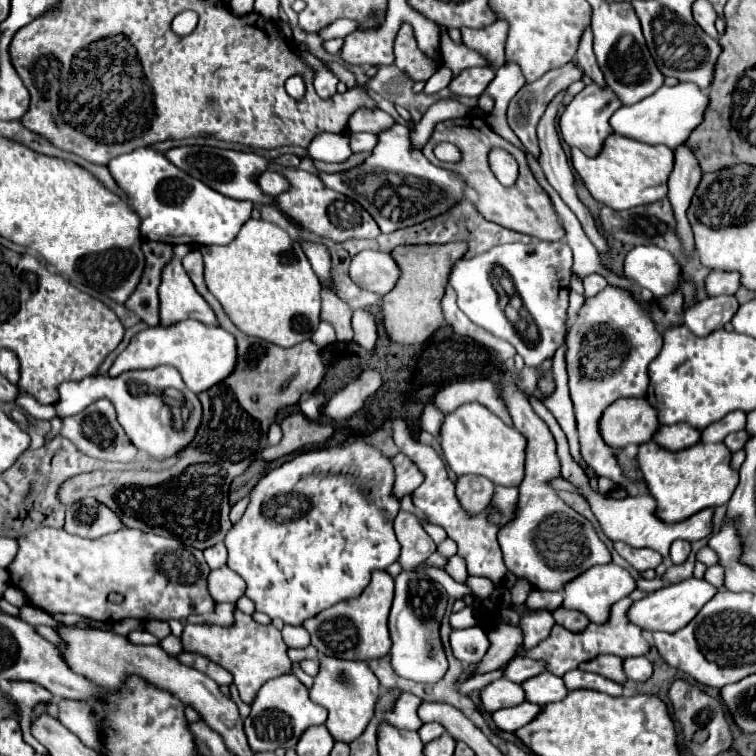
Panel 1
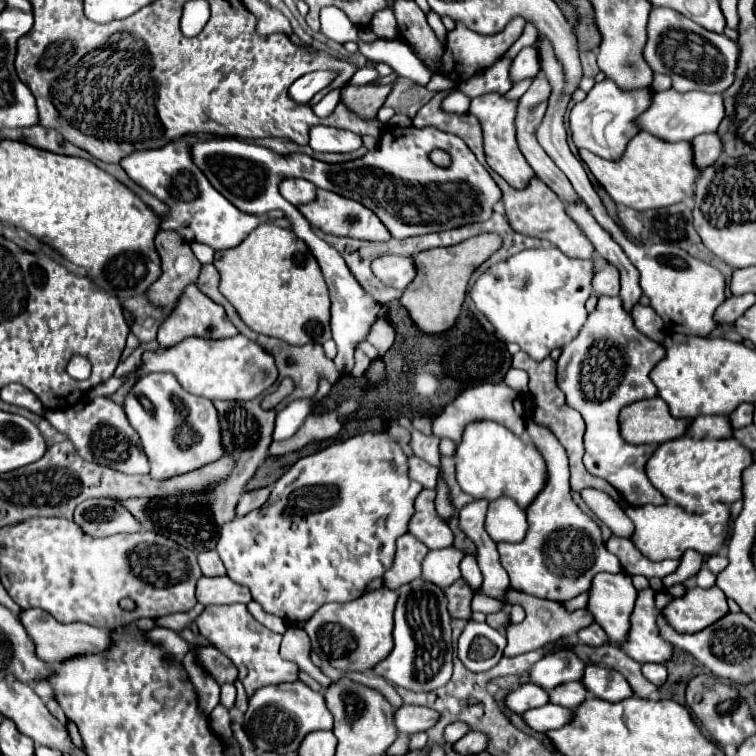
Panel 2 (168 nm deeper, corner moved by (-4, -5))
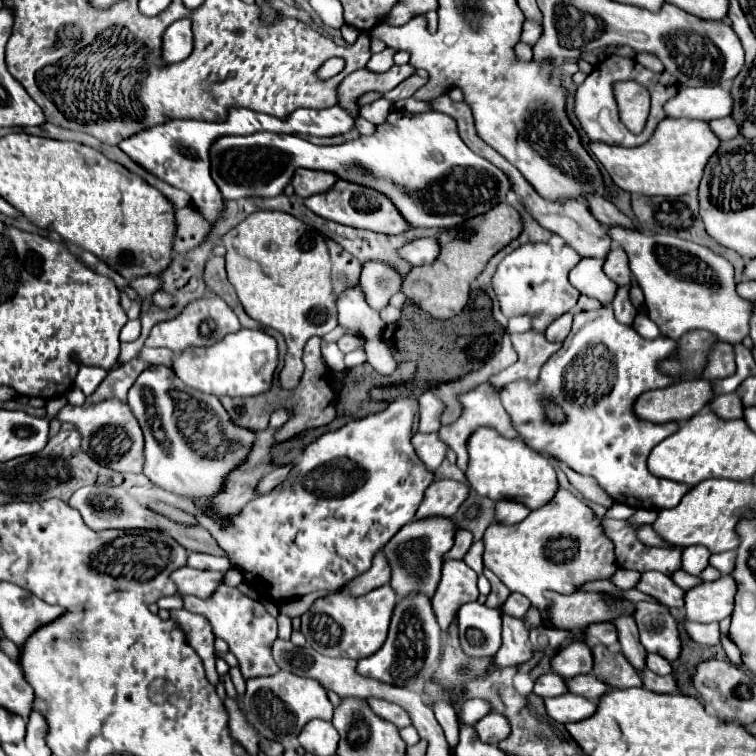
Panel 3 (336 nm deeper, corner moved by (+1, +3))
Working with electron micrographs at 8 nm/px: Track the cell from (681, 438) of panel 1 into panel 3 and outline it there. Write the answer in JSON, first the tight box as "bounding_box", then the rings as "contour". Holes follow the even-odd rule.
{"bounding_box":[710,393,744,419],"contour":[[[738,393],[716,395],[710,401],[710,409],[722,419],[740,419],[744,415],[744,405],[742,405],[742,399]]]}

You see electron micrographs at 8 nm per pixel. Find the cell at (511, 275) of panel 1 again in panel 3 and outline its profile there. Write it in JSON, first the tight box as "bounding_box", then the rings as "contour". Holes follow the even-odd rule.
{"bounding_box":[492,243,580,331],"contour":[[[530,243],[522,245],[510,255],[504,257],[504,261],[498,265],[496,275],[492,279],[494,291],[500,301],[500,309],[506,317],[514,317],[520,313],[532,313],[534,331],[546,331],[546,327],[558,319],[562,313],[576,309],[576,301],[580,297],[580,291],[574,289],[568,281],[568,273],[572,265],[580,261],[580,255],[564,245],[560,249],[554,249],[550,243]]]}

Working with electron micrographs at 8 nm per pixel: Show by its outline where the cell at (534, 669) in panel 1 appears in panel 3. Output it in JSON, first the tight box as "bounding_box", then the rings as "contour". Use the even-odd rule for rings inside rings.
{"bounding_box":[552,641,592,679],"contour":[[[584,641],[570,643],[552,659],[552,669],[566,679],[586,675],[592,671],[592,649]]]}

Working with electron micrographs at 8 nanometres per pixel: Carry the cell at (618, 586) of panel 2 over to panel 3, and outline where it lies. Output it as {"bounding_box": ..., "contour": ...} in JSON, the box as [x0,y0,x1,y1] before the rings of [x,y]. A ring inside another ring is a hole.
{"bounding_box":[612,617,646,673],"contour":[[[618,617],[612,621],[620,629],[620,647],[624,657],[636,667],[638,673],[646,669],[646,649],[638,639],[638,627],[632,617]]]}

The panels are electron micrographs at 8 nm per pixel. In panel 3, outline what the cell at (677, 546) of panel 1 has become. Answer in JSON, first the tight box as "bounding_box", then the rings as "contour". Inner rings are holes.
{"bounding_box":[682,545,710,575],"contour":[[[692,545],[686,547],[682,551],[682,569],[688,571],[690,575],[700,575],[706,567],[708,567],[708,559],[710,559],[710,551],[700,547],[700,545]]]}

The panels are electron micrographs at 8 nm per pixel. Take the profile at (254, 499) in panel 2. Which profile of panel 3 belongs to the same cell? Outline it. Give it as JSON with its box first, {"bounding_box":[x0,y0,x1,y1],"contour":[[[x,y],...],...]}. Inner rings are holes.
{"bounding_box":[260,465,292,493],"contour":[[[280,465],[280,467],[272,469],[272,471],[264,477],[264,481],[260,483],[260,493],[268,493],[268,491],[272,491],[276,485],[280,485],[280,483],[288,477],[290,469],[292,469],[292,465]]]}

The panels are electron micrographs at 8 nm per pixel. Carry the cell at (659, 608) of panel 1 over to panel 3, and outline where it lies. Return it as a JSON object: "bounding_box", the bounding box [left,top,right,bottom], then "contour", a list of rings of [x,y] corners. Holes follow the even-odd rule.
{"bounding_box":[686,575,738,623],"contour":[[[722,575],[720,581],[700,583],[686,593],[686,619],[698,623],[722,621],[734,611],[734,595],[738,591],[736,581],[730,575]]]}

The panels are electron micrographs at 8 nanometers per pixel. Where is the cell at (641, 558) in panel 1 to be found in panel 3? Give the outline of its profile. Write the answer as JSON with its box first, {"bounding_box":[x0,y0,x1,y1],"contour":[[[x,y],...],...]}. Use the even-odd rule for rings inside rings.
{"bounding_box":[602,509,682,575],"contour":[[[638,509],[630,519],[624,521],[616,521],[616,519],[602,519],[604,531],[606,535],[614,541],[616,545],[616,561],[620,567],[624,569],[634,569],[634,571],[662,571],[666,575],[672,575],[674,571],[678,571],[682,567],[682,551],[678,549],[656,549],[656,547],[646,547],[644,543],[640,543],[640,539],[636,537],[636,529],[640,525],[648,525],[656,521],[656,511],[654,509]]]}

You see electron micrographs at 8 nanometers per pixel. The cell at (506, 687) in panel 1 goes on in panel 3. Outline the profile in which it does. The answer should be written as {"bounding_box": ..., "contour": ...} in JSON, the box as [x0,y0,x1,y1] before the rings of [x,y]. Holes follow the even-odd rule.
{"bounding_box":[534,673,568,699],"contour":[[[546,673],[536,681],[534,693],[544,697],[544,699],[546,697],[558,697],[558,695],[568,693],[568,685],[566,685],[566,679],[560,677],[558,673]]]}

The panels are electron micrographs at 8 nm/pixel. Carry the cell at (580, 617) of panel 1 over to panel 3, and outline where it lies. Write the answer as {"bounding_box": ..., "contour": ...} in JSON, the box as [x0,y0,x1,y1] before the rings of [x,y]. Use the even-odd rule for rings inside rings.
{"bounding_box":[586,623,618,649],"contour":[[[594,623],[586,629],[590,643],[604,643],[610,649],[618,649],[618,629],[614,623]]]}

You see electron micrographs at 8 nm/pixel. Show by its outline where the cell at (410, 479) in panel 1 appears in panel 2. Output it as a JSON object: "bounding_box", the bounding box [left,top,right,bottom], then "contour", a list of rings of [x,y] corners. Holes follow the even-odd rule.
{"bounding_box":[409,457,439,489],"contour":[[[409,457],[409,477],[417,483],[421,483],[425,489],[435,489],[439,469],[429,465],[427,461],[421,461],[419,457]]]}

